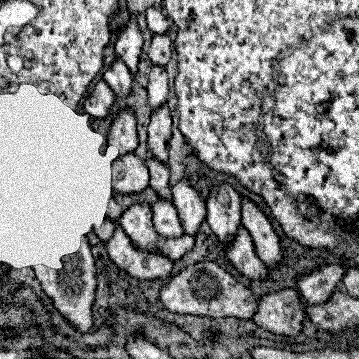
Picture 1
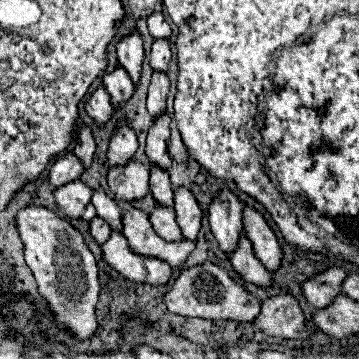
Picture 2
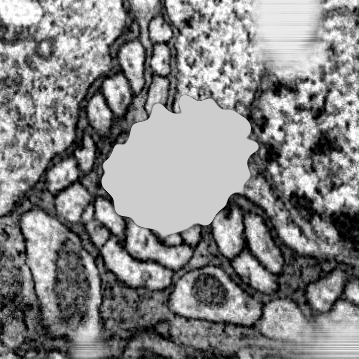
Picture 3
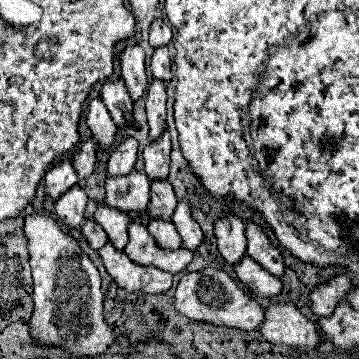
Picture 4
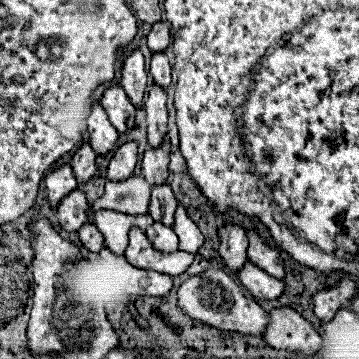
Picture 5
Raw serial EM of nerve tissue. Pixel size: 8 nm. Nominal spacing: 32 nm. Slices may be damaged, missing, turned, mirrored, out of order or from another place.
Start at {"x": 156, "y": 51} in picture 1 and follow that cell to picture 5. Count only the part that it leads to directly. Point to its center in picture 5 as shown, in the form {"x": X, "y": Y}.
{"x": 160, "y": 69}

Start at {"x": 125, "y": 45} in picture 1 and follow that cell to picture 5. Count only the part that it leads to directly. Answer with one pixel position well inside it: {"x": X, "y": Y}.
{"x": 134, "y": 79}

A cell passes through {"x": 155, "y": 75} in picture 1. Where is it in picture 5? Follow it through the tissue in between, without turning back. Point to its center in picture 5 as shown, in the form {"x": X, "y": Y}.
{"x": 158, "y": 116}

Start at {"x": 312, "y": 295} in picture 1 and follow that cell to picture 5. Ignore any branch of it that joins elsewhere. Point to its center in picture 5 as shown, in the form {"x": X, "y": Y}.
{"x": 328, "y": 302}

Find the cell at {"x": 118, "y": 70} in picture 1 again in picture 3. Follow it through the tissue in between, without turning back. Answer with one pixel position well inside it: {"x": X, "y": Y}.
{"x": 116, "y": 89}

